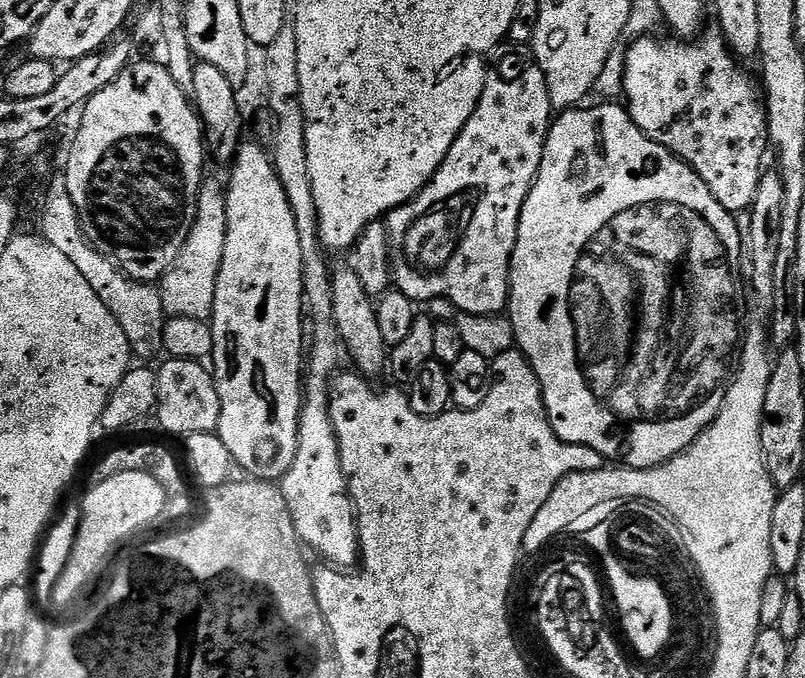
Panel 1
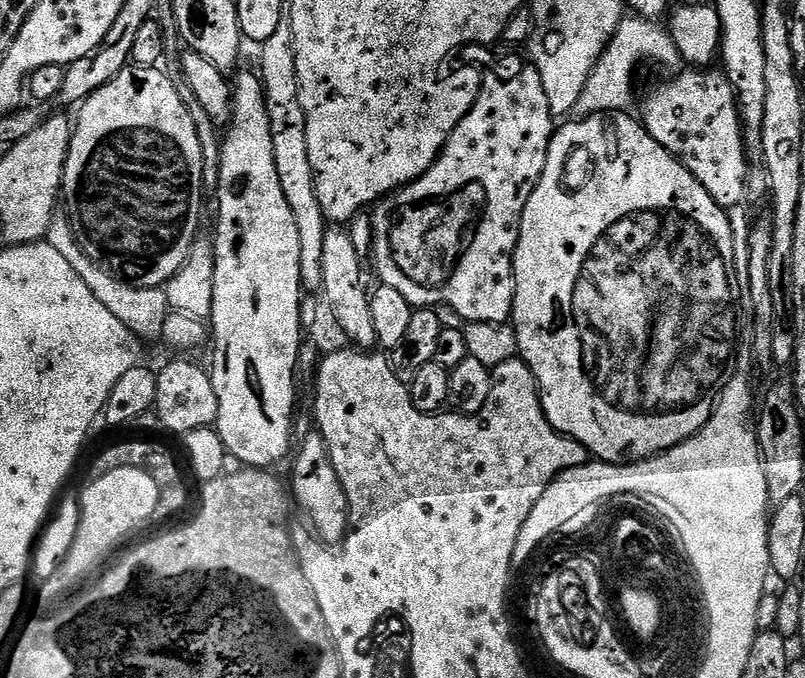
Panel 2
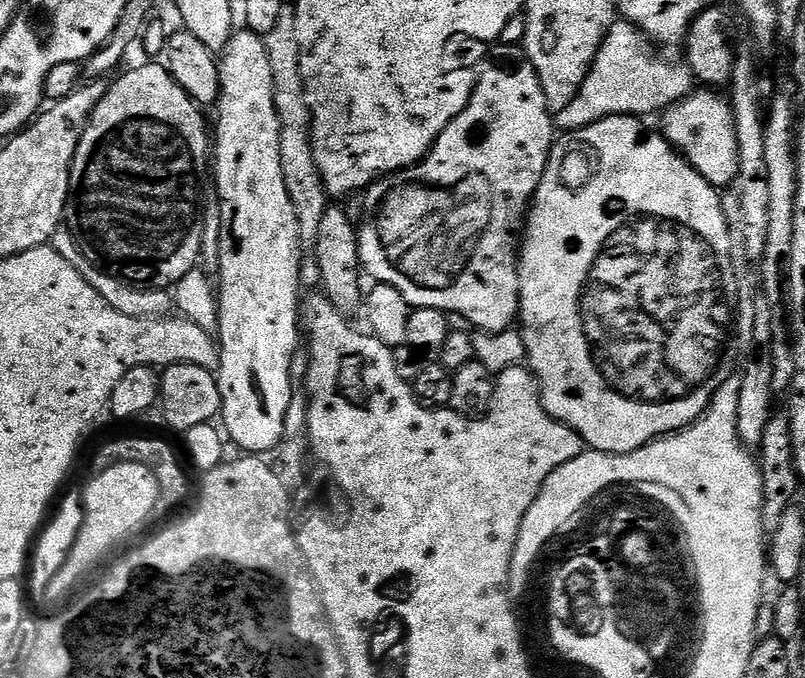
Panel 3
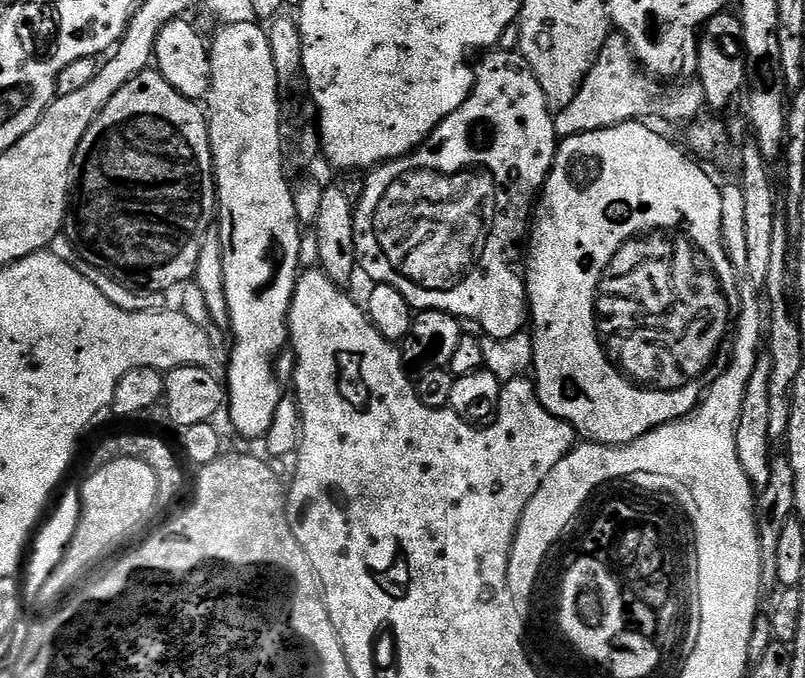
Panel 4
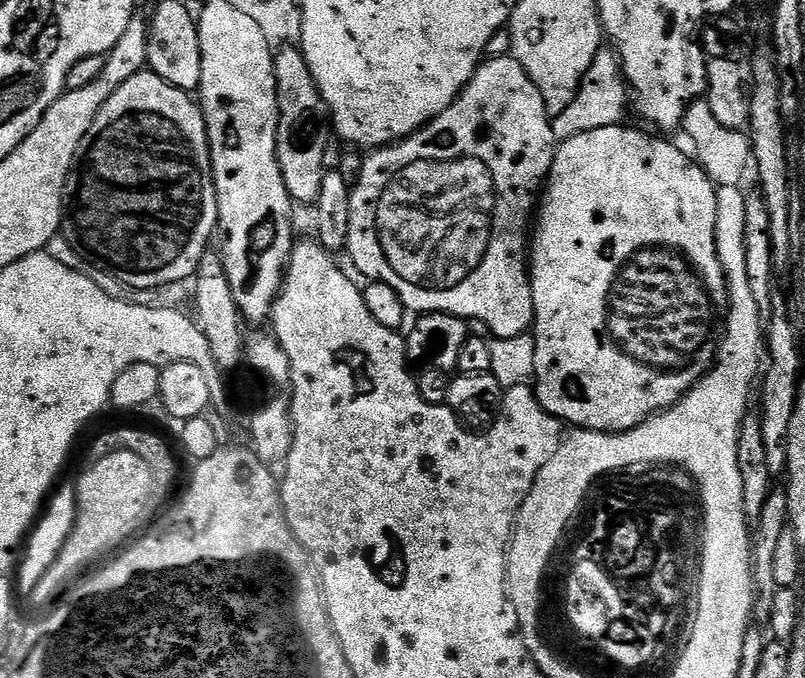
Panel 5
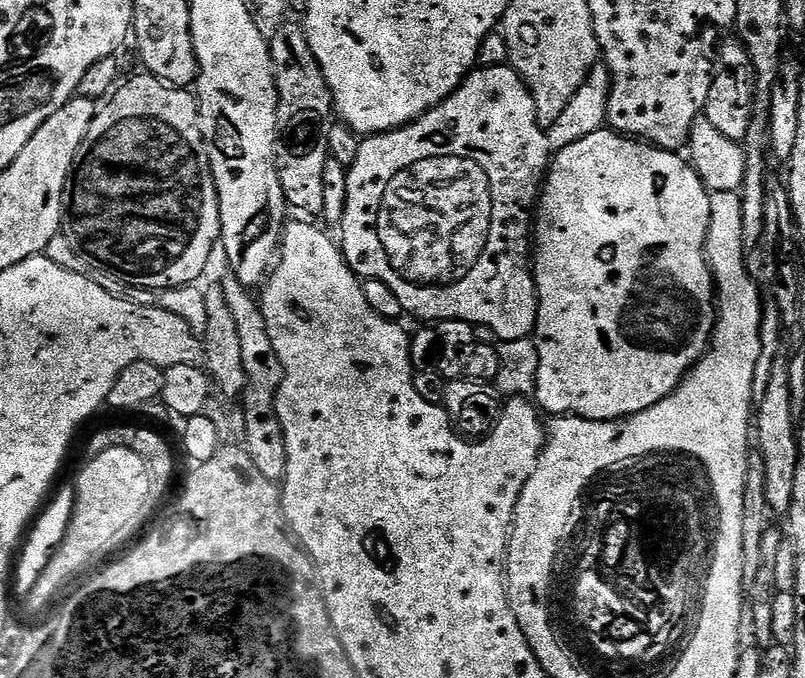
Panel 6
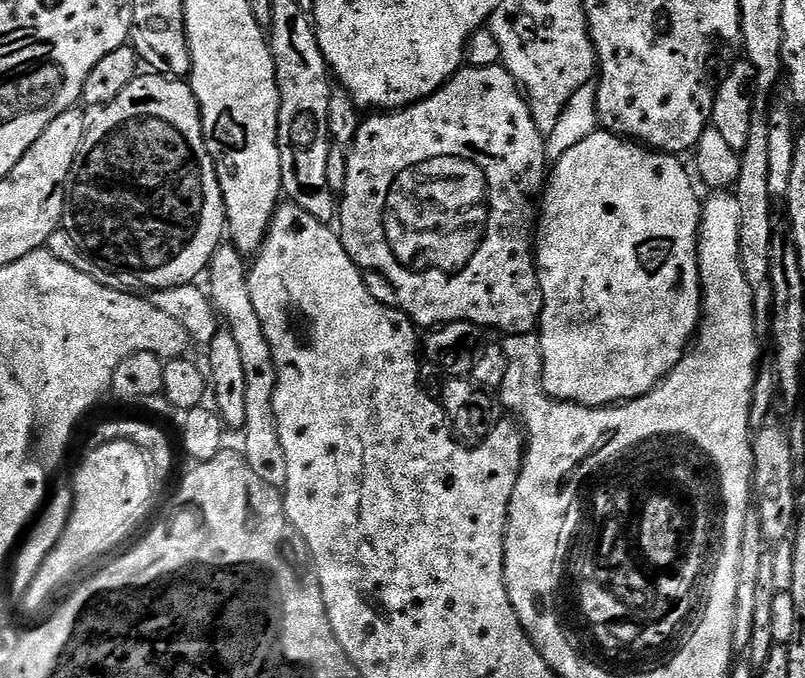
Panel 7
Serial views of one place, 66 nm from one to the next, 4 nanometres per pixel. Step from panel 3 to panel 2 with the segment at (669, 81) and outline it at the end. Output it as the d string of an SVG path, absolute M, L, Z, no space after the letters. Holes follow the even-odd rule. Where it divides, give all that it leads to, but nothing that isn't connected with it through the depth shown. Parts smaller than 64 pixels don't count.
M628 14L621 20L618 30L612 35L606 50L596 60L591 77L583 87L581 97L575 104L574 114L583 118L594 113L625 111L634 98L634 76L636 68L646 60L652 60L666 68L679 69L683 65L681 52L677 48L669 29L659 21L642 14Z

